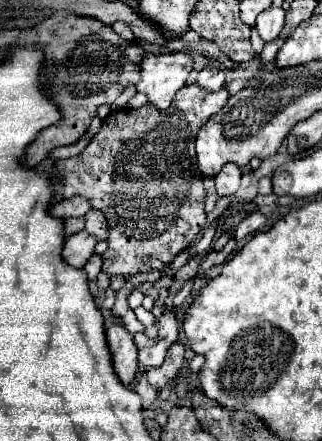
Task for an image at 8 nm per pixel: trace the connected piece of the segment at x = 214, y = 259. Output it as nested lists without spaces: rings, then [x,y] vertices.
[[[231,240],[221,252],[209,252],[203,260],[201,260],[201,266],[199,266],[199,274],[203,274],[203,272],[207,272],[209,268],[213,268],[213,266],[219,266],[219,264],[223,264],[229,256],[231,256],[231,252],[233,252],[233,248],[235,248],[235,240]]]

